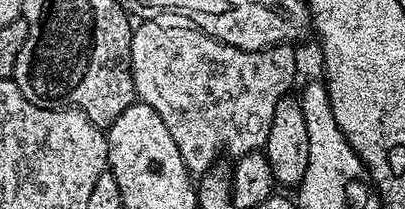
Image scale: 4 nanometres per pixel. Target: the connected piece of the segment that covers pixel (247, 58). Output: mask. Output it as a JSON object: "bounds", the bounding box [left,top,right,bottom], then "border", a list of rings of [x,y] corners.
{"bounds":[130,19,298,177],"border":[[[147,19],[134,27],[132,37],[130,68],[134,94],[141,102],[152,105],[156,113],[160,113],[191,176],[201,177],[219,157],[237,157],[265,148],[268,129],[272,129],[272,113],[276,113],[279,101],[287,98],[289,91],[286,90],[293,85],[294,74],[298,71],[294,50],[293,46],[279,45],[266,47],[263,51],[245,51],[211,39],[193,25]]]}

